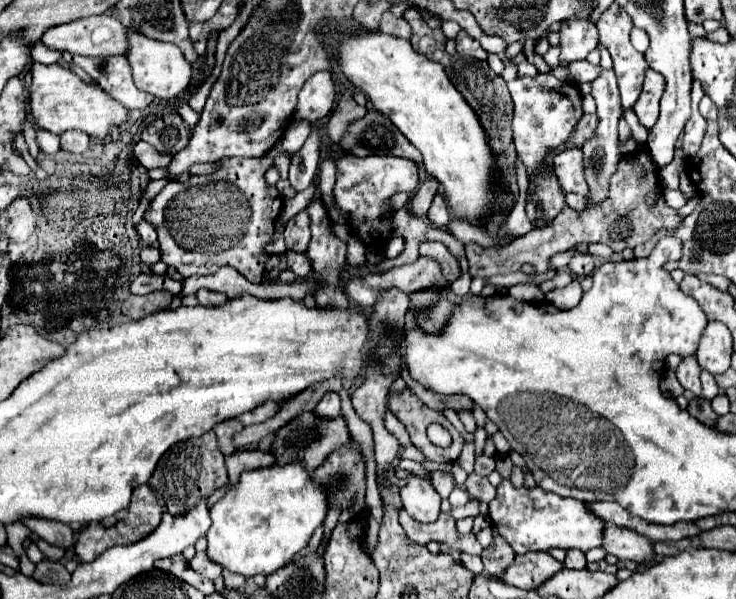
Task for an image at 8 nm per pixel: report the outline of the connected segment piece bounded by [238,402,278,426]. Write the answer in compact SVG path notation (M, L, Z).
M266 402L266 404L258 406L258 408L256 408L256 410L252 410L252 412L240 414L240 416L238 416L238 420L240 420L244 426L248 426L248 424L258 424L258 422L270 420L276 412L278 412L276 402Z

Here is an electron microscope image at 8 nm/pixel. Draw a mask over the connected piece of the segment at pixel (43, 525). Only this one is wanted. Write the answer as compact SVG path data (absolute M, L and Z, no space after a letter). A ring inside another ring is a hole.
M22 518L22 522L48 544L54 544L60 548L73 547L73 531L68 524L46 522L46 518Z

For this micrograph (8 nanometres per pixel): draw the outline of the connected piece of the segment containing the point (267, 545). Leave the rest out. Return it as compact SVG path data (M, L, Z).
M298 460L288 462L284 466L274 464L270 468L242 472L240 482L236 486L230 486L226 494L210 510L212 526L206 534L208 556L222 568L244 574L246 578L252 578L260 572L272 574L308 544L312 532L324 522L326 510L328 510L328 488L324 484L314 482L312 474L306 474L304 464Z

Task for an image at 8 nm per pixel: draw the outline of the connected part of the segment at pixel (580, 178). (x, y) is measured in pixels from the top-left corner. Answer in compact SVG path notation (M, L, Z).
M570 148L570 150L556 154L554 168L556 168L556 176L564 192L576 192L582 196L588 194L584 170L582 170L582 150L580 148Z

